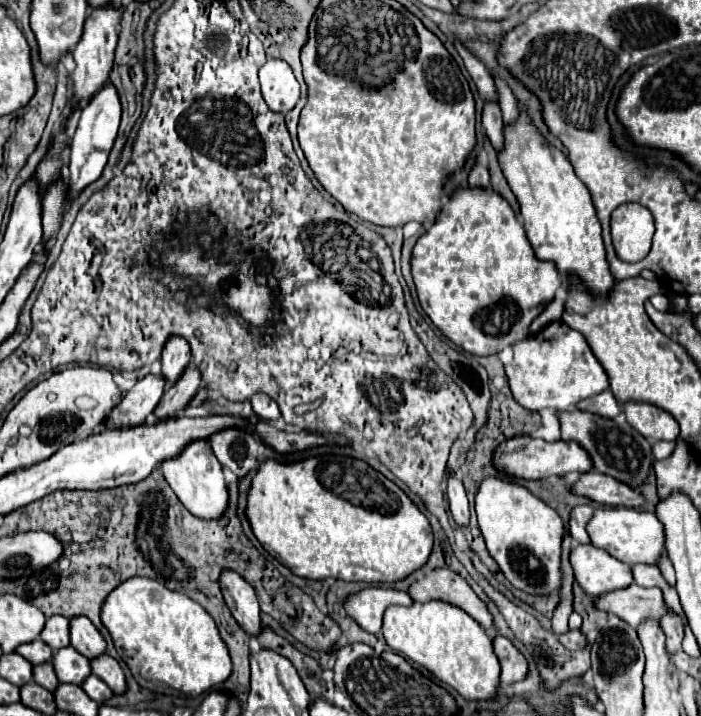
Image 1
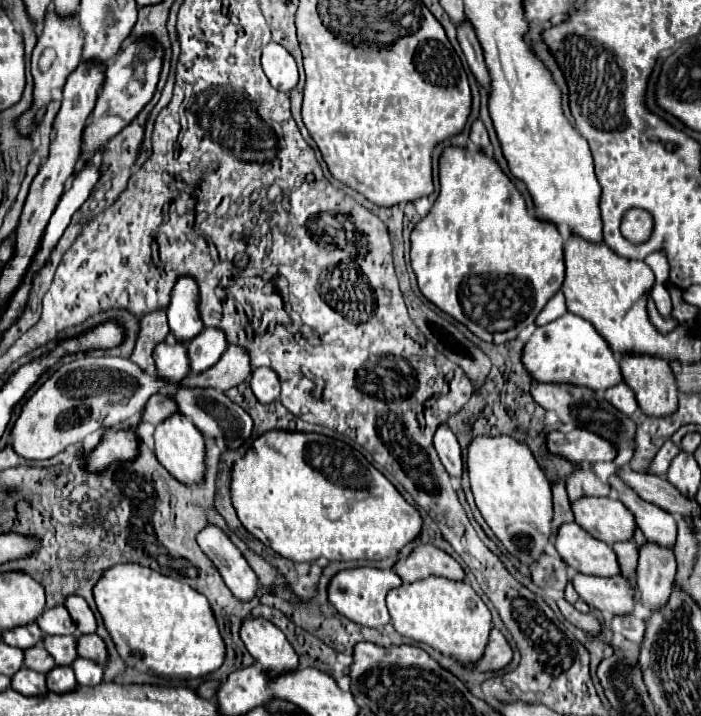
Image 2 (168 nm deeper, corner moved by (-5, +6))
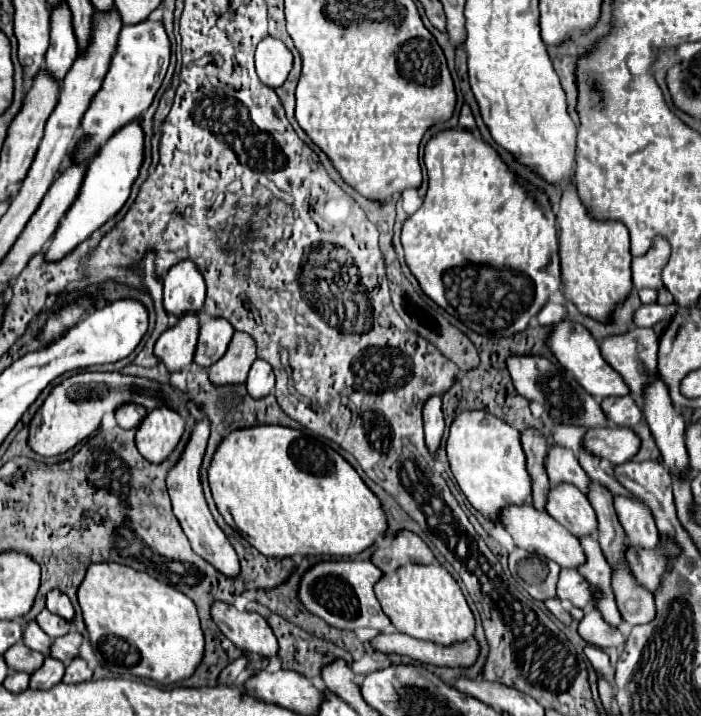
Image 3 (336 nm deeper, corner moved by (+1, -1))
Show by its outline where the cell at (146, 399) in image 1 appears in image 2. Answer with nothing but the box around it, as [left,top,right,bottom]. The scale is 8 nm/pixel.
[153,343,189,385]

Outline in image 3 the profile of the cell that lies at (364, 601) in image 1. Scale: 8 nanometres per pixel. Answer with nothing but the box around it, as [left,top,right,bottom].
[297,560,391,632]

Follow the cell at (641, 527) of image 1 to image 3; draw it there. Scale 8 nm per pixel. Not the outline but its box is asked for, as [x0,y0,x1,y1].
[545,484,597,536]

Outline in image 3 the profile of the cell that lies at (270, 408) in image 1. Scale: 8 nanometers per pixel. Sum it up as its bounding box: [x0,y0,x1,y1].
[245,358,275,398]

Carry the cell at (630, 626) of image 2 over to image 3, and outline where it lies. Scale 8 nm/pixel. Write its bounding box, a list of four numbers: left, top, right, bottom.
[579,610,625,648]

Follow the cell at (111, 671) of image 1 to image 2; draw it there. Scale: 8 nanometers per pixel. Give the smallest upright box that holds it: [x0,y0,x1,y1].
[79,635,109,667]

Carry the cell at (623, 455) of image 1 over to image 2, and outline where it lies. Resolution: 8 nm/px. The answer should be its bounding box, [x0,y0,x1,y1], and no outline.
[531,383,637,467]

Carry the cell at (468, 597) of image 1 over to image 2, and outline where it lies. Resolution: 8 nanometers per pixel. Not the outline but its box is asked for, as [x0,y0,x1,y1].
[395,545,465,583]

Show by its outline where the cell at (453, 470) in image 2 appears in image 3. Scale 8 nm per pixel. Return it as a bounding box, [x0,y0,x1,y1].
[423,396,445,452]

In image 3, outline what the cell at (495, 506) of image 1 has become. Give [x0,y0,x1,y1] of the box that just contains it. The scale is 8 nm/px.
[445,410,531,522]

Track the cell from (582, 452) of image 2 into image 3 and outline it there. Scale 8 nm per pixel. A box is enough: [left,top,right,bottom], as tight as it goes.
[583,428,641,464]

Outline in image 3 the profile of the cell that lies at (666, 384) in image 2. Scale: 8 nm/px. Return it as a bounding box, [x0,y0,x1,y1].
[599,328,659,398]

